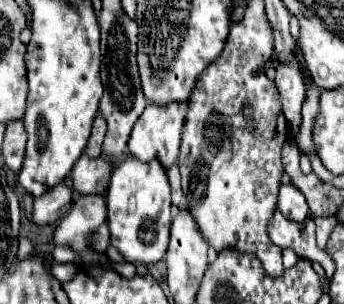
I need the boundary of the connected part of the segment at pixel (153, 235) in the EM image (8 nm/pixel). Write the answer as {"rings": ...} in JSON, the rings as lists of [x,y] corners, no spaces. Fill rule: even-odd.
{"rings":[[[127,156],[117,164],[111,172],[105,202],[111,244],[127,258],[127,262],[147,266],[159,262],[167,252],[171,228],[171,186],[159,158],[141,162],[135,156]]]}

